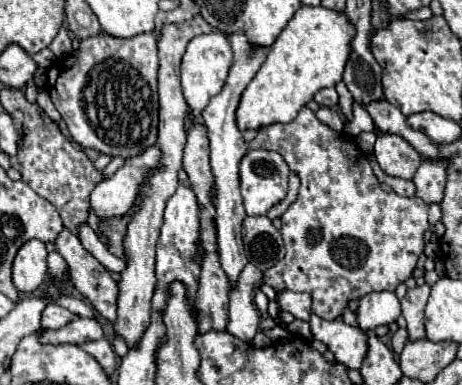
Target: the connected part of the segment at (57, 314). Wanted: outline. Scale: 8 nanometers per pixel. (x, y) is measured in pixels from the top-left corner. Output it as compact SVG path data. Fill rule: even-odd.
M51 304L43 310L43 318L41 318L41 326L47 330L59 330L63 326L67 326L73 320L73 314L59 306L59 304Z

